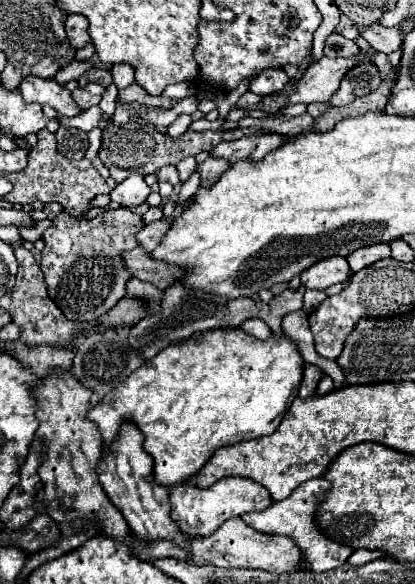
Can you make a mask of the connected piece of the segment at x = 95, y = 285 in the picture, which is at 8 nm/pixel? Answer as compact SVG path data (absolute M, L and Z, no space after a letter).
M129 208L107 210L93 220L79 220L67 212L53 218L43 234L45 248L39 266L49 298L59 306L67 320L93 322L125 296L125 284L133 276L125 268L121 254L137 246L137 232L143 226L143 216L133 214Z

